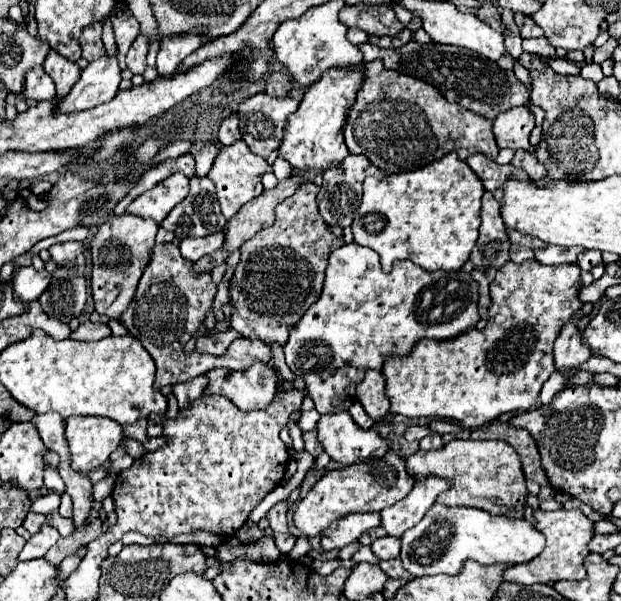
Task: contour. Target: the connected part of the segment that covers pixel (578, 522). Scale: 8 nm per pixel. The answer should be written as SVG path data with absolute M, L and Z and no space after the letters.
M558 509L558 511L534 511L536 519L536 529L546 537L546 547L544 551L532 559L532 563L520 563L516 567L508 567L504 571L504 579L510 583L518 585L534 585L534 583L556 583L560 579L584 579L584 557L590 553L588 551L588 541L592 539L592 521L582 515L580 509Z

